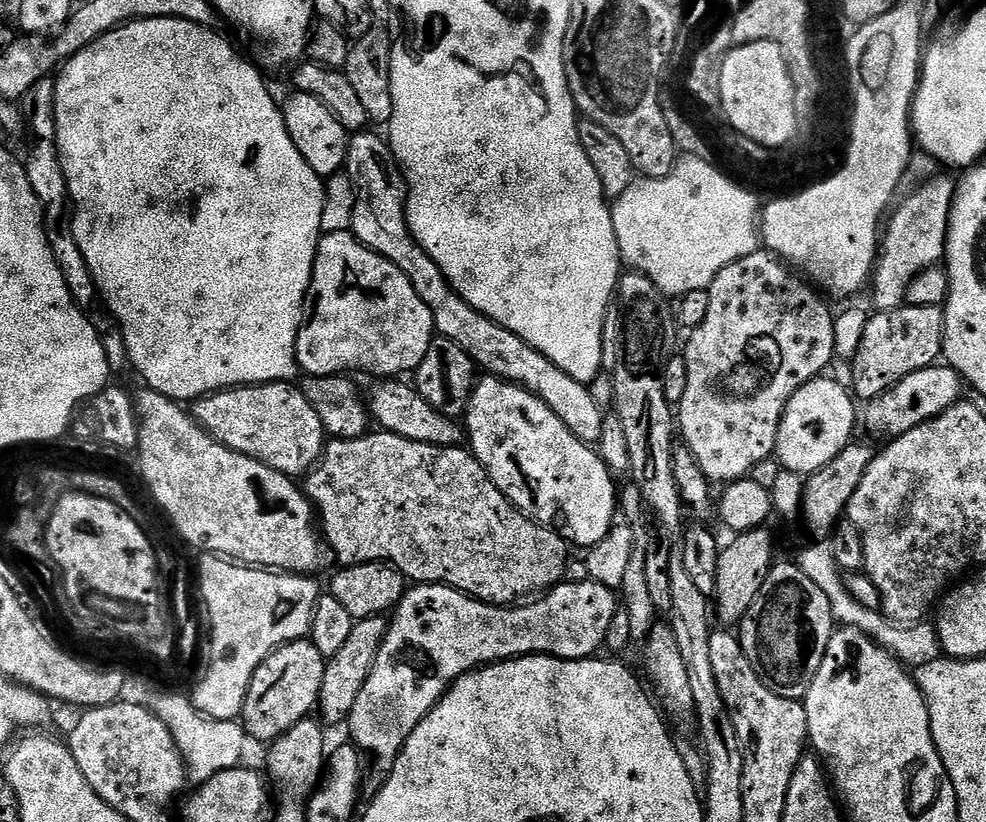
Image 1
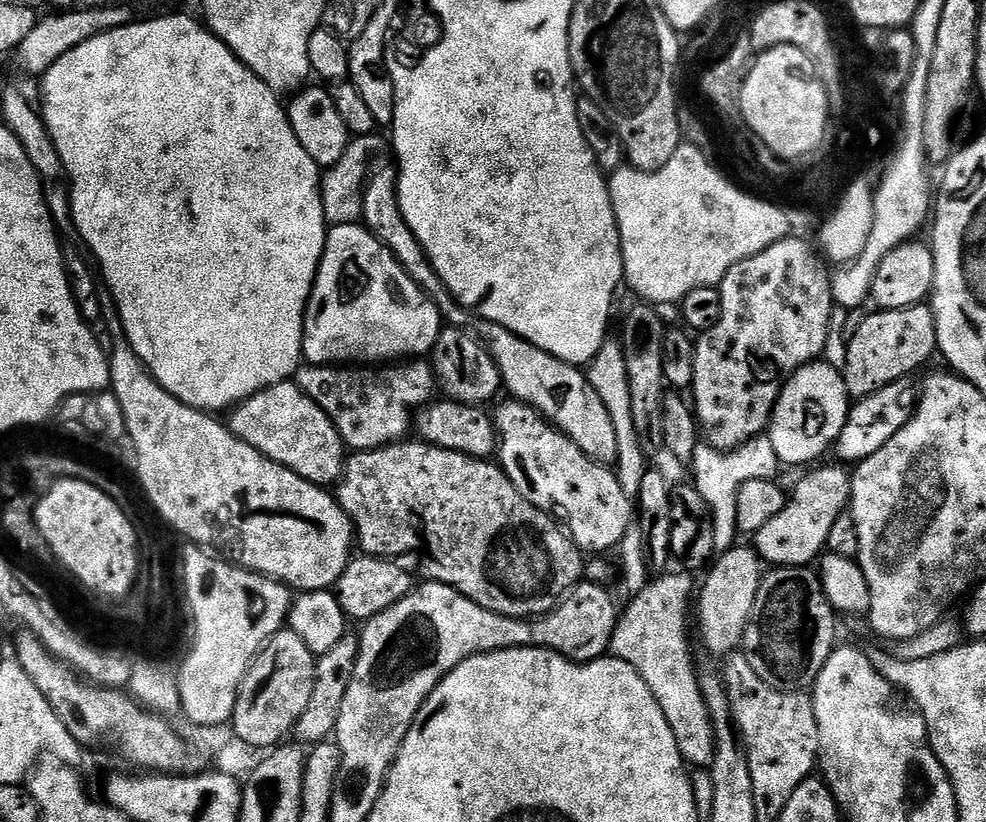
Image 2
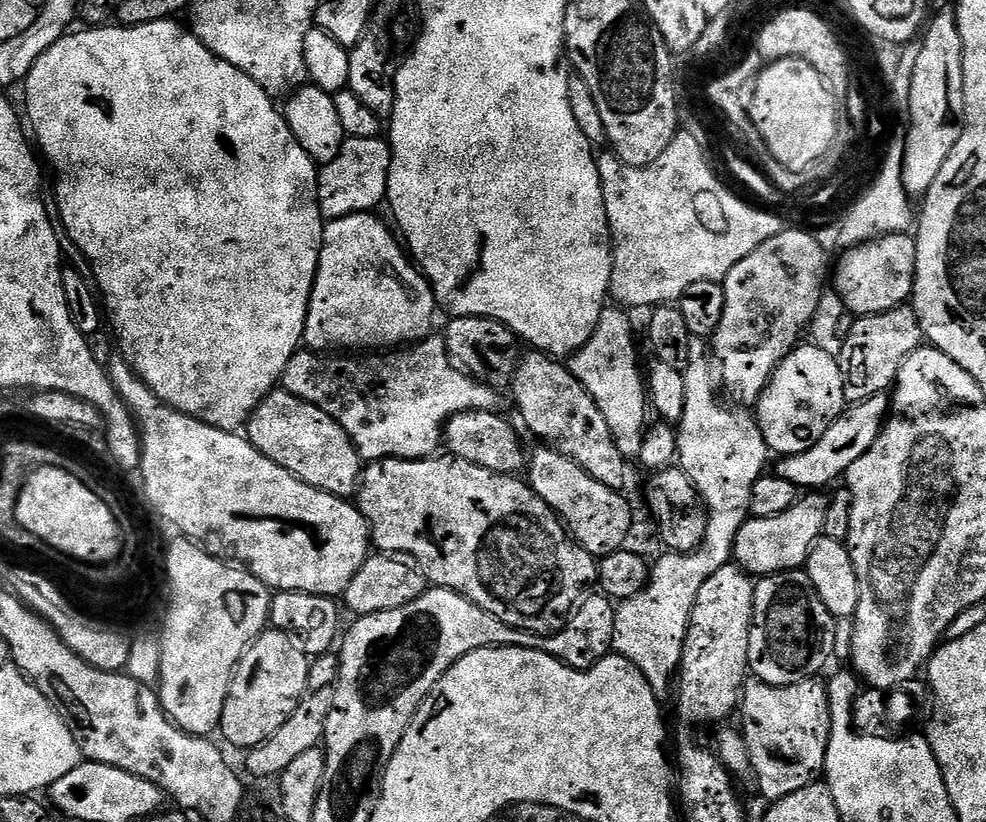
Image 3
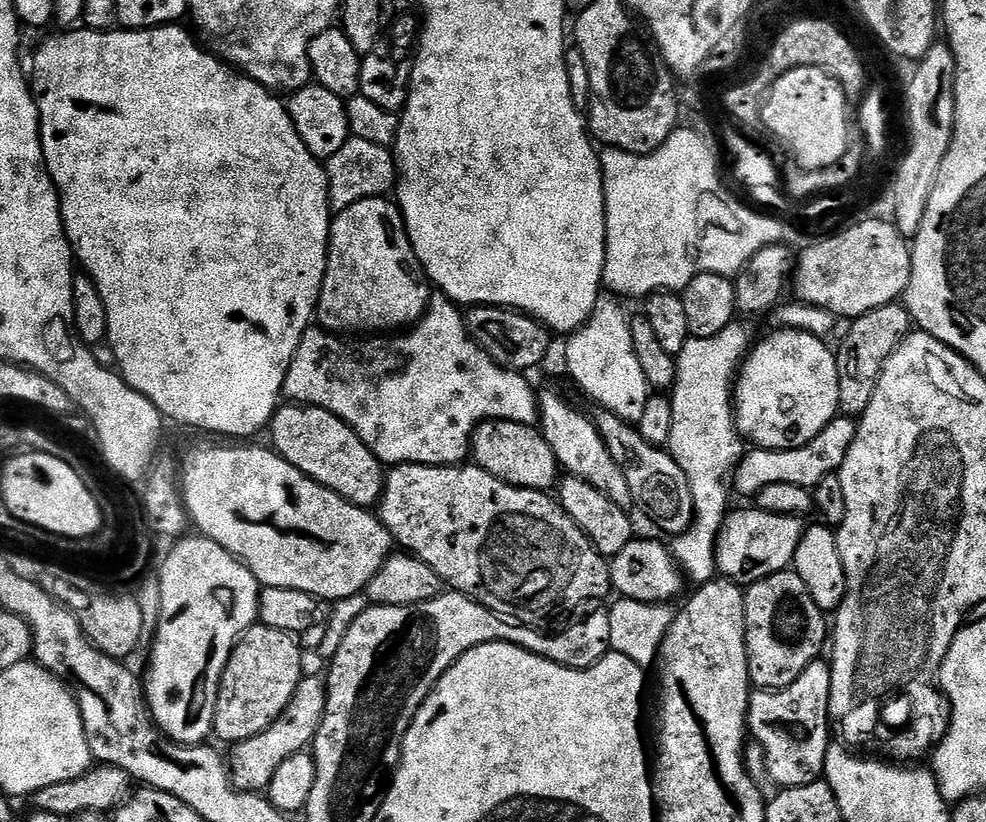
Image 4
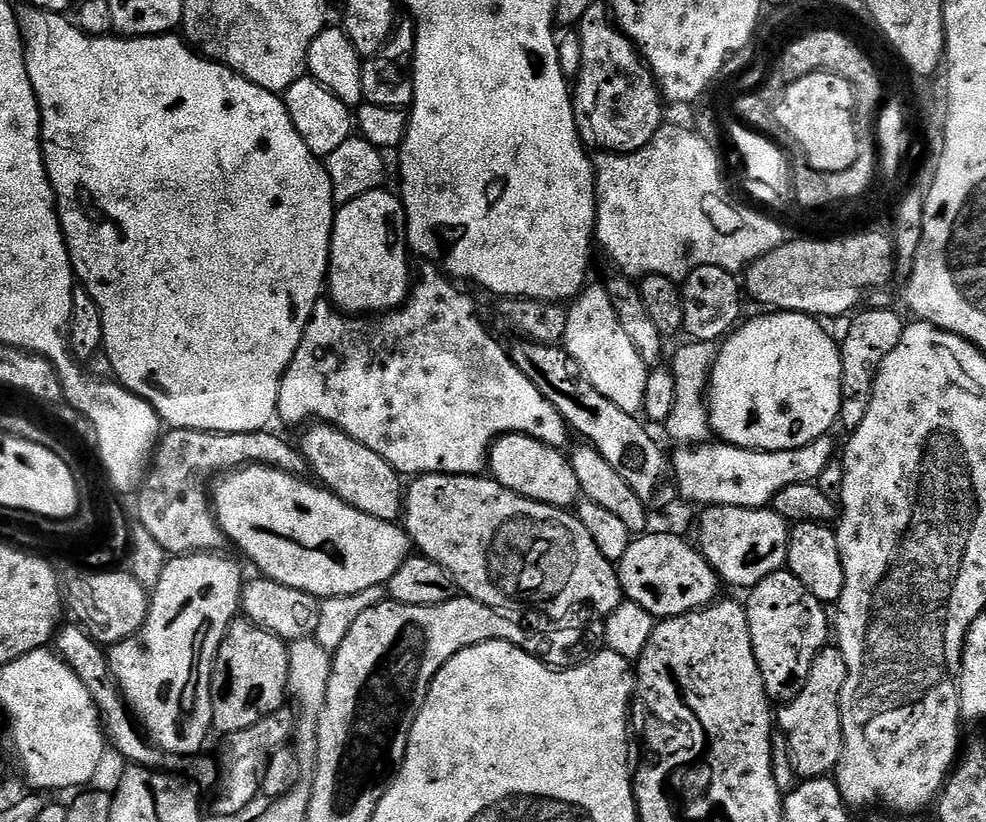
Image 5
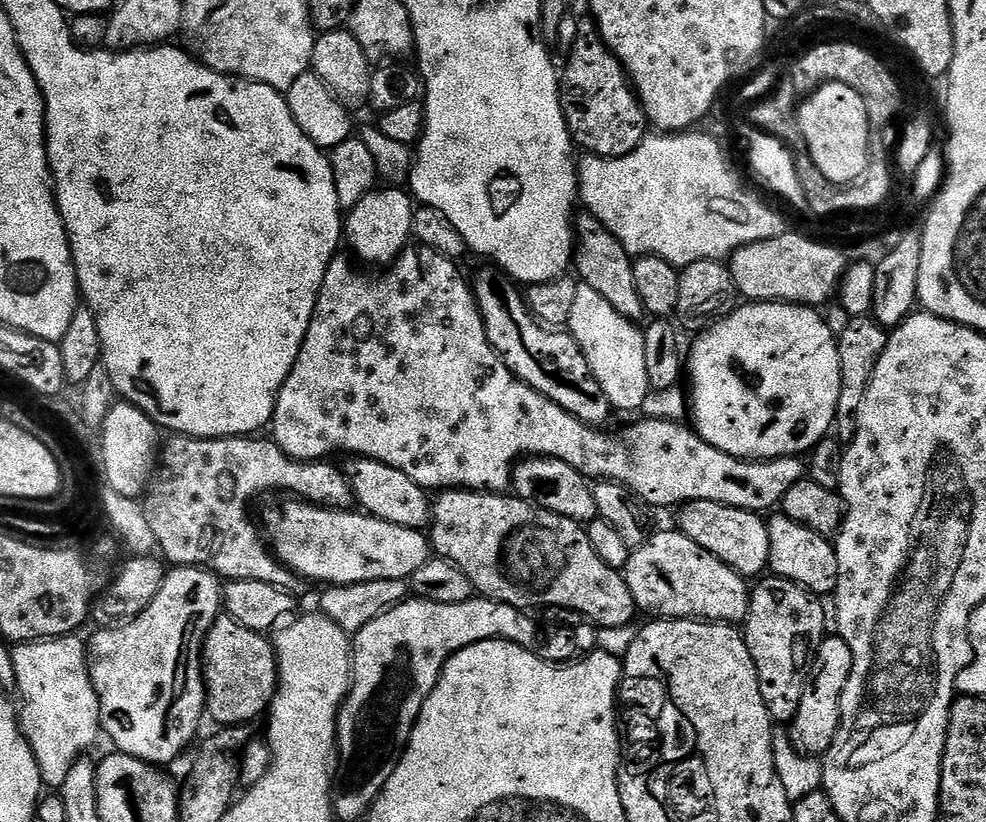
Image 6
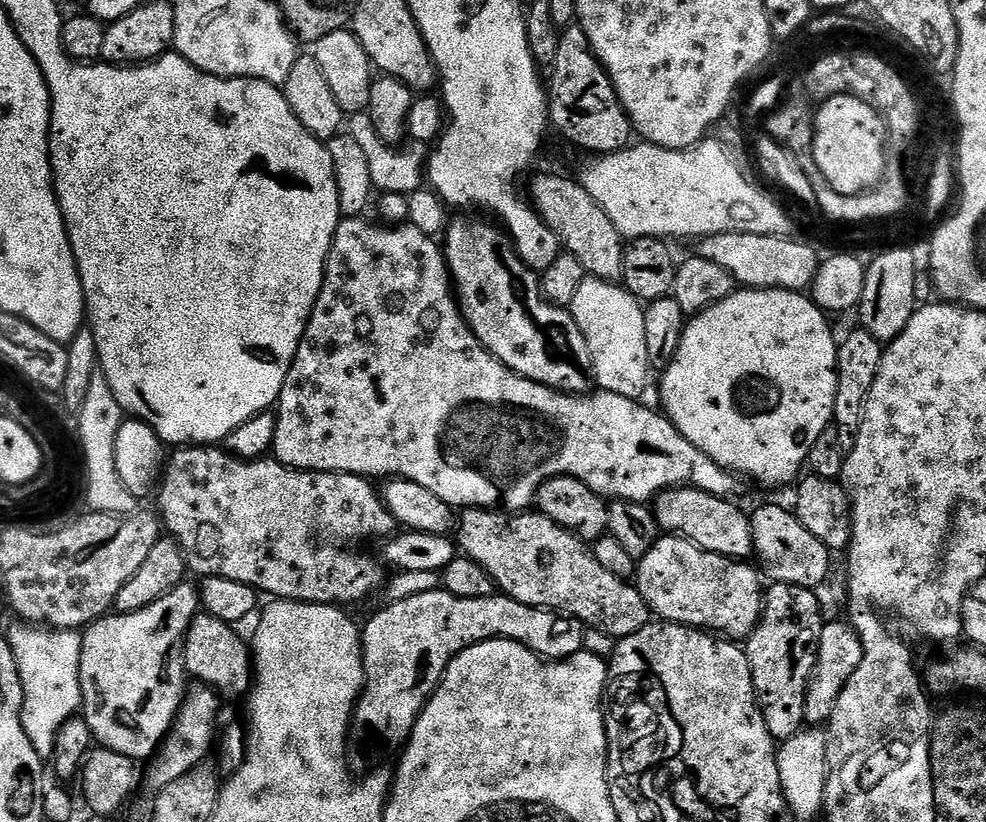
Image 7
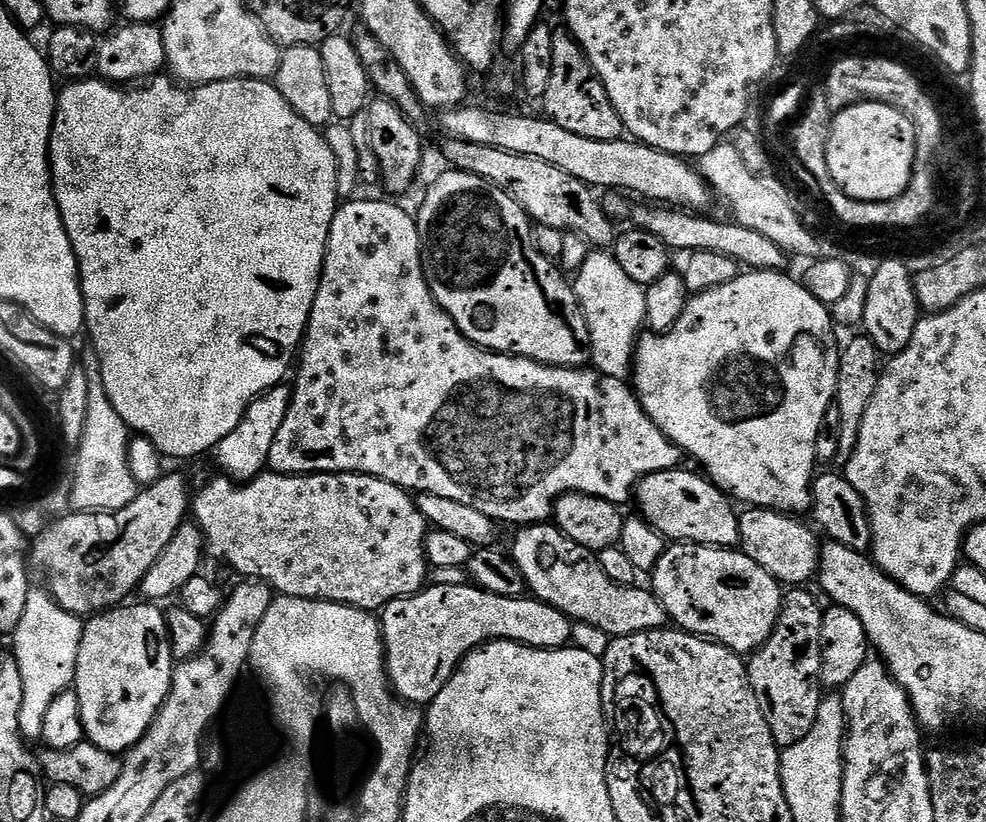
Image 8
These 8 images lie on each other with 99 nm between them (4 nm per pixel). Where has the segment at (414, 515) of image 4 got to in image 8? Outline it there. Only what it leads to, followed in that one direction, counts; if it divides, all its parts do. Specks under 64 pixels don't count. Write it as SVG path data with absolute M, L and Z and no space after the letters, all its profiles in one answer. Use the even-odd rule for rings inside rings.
M555 523L529 524L517 532L510 555L535 599L554 606L573 622L598 626L610 638L669 627L668 611L655 592L647 587L621 586L606 578L599 555L566 538Z

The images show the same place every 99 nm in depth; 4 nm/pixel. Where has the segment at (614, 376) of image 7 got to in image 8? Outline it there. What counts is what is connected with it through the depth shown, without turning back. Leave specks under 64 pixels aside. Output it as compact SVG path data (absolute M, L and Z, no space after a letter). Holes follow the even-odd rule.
M592 250L586 262L582 262L580 271L575 273L574 287L590 330L591 367L603 376L627 381L633 375L636 345L645 327L645 285L627 276L611 251Z

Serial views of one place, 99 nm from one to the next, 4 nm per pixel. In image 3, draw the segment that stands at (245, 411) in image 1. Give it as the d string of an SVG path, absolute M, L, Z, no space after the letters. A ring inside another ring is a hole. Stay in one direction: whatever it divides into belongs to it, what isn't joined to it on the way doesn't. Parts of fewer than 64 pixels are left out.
M274 390L263 400L259 406L252 411L252 417L246 425L246 439L256 447L270 462L282 466L290 474L294 474L302 482L322 490L326 494L352 498L357 495L362 479L362 461L360 451L354 446L350 434L330 414L318 410L310 402L298 398L294 394L283 390Z

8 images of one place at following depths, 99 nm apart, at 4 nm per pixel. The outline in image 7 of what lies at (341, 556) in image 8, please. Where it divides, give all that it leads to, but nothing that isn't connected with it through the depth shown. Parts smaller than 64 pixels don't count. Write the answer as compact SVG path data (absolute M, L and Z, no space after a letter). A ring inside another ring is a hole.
M180 446L176 452L167 457L163 477L158 485L158 497L160 496L160 508L158 515L171 539L177 540L184 552L186 568L189 573L197 572L197 577L225 576L234 582L249 584L257 593L269 592L269 597L277 600L297 600L303 604L331 604L348 606L364 600L367 596L378 593L385 587L385 565L379 559L372 556L352 556L348 547L359 540L372 540L375 536L388 538L397 531L398 523L390 510L384 505L383 495L375 488L371 479L363 476L355 476L349 472L306 472L302 468L287 468L275 458L261 458L258 460L241 460L239 456L220 446Z

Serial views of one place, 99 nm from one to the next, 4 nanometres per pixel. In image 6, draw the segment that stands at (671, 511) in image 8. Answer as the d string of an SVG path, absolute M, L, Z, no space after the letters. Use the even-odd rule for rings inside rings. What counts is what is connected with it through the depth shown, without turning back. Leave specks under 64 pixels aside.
M691 500L689 504L681 504L679 531L689 536L702 550L710 550L726 566L730 566L737 574L745 578L760 578L765 575L770 558L770 534L763 515L747 512L734 506L722 506L718 502L702 502Z

